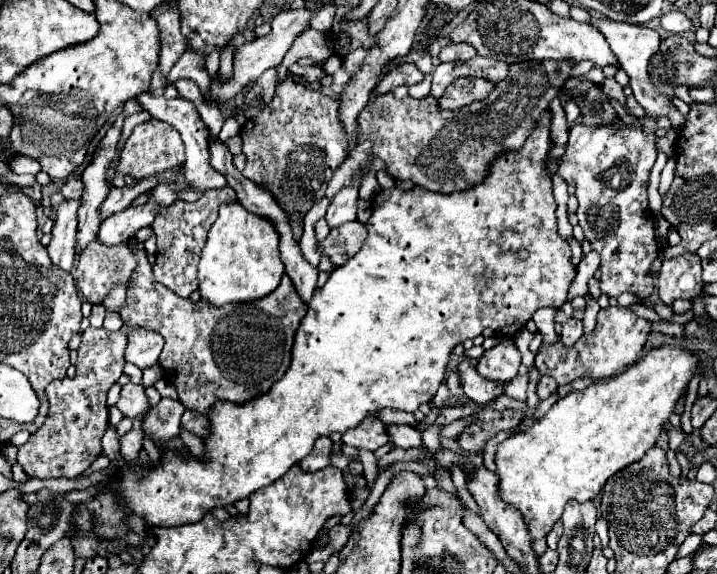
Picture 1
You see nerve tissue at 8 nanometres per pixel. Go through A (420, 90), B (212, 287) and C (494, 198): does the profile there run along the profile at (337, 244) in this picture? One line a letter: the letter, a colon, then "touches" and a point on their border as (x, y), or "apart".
A: apart
B: apart
C: touches (359, 250)

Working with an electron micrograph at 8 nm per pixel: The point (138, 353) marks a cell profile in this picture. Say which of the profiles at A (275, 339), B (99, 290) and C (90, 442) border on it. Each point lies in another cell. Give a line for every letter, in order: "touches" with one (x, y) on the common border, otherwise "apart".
A: touches (157, 333)
B: apart
C: touches (125, 348)

